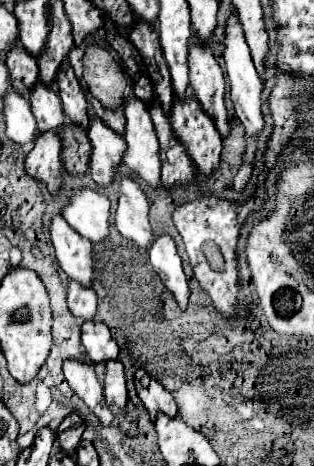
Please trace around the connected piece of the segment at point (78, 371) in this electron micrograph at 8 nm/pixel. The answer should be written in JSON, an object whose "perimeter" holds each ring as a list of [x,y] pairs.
{"perimeter":[[[65,360],[63,364],[63,374],[71,386],[71,390],[89,406],[89,410],[99,418],[103,426],[111,426],[115,420],[115,414],[109,410],[105,396],[103,396],[103,386],[99,384],[93,364],[79,364],[73,360]]]}

